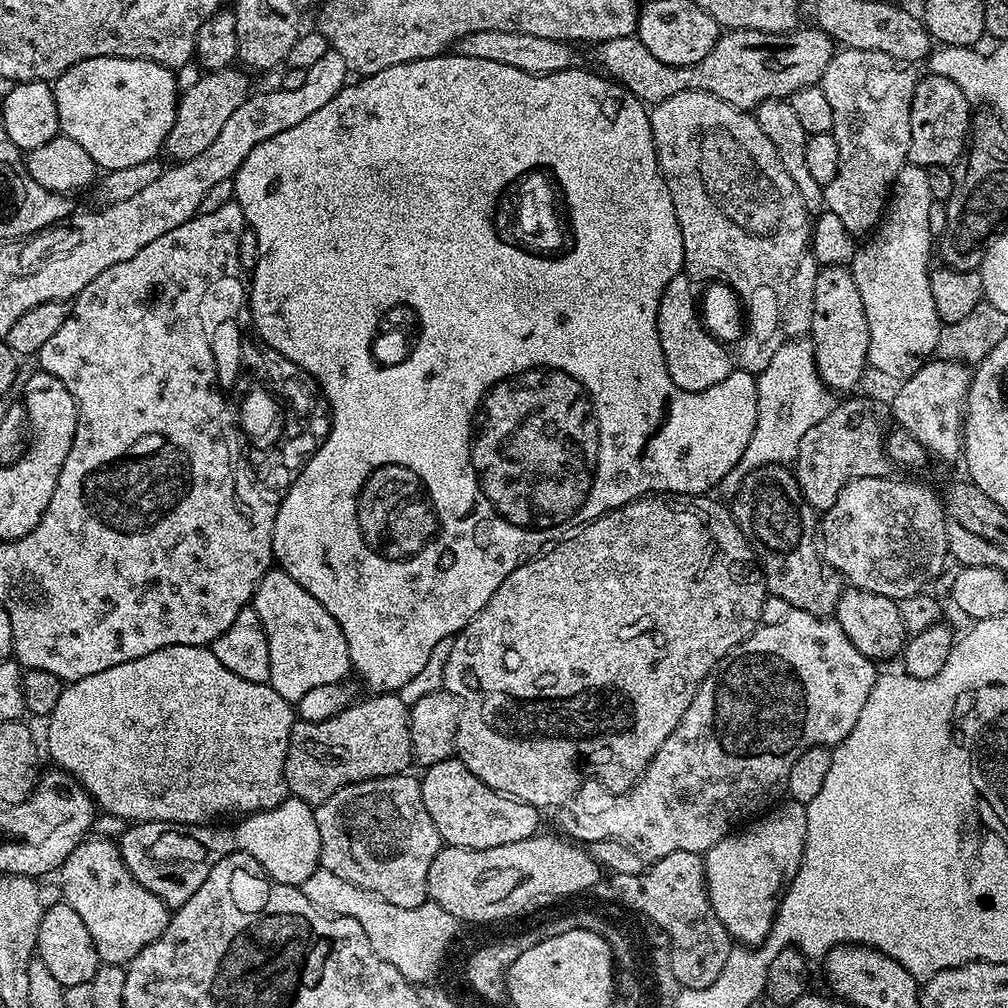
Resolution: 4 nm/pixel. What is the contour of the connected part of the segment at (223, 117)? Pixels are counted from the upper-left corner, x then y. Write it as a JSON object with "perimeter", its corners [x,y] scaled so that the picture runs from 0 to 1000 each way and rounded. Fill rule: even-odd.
{"perimeter":[[[234,65],[218,67],[215,71],[203,70],[199,79],[188,89],[178,92],[173,125],[169,125],[169,133],[163,138],[162,146],[164,152],[168,151],[172,155],[172,160],[188,159],[200,153],[200,149],[204,149],[204,145],[216,137],[216,132],[220,125],[224,125],[228,113],[232,113],[232,109],[236,109],[236,105],[240,105],[240,101],[246,98],[247,72],[239,70]]]}

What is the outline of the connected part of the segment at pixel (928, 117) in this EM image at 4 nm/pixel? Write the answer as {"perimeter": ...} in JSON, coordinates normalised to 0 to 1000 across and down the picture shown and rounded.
{"perimeter":[[[924,73],[910,78],[907,97],[903,105],[903,149],[902,160],[916,167],[947,164],[957,154],[962,138],[965,112],[960,111],[962,100],[946,81],[940,77]]]}

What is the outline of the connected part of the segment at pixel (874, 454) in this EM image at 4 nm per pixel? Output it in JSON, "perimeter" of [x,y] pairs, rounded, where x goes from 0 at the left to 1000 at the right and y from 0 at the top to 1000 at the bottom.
{"perimeter":[[[842,392],[830,400],[792,438],[788,467],[798,497],[811,509],[816,510],[827,502],[837,483],[851,474],[881,472],[887,464],[880,444],[877,443],[883,428],[883,405],[880,400],[865,393]]]}

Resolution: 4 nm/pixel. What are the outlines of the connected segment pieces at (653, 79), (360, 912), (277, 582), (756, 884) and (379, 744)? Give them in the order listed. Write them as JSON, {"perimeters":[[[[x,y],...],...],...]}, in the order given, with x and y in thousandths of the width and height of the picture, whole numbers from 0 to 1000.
{"perimeters":[[[[791,26],[784,32],[757,32],[756,30],[736,30],[735,28],[727,28],[719,31],[713,36],[713,38],[711,38],[708,50],[704,50],[704,54],[700,54],[700,58],[696,58],[696,62],[688,62],[685,65],[669,65],[668,63],[657,62],[655,58],[651,58],[649,54],[645,53],[645,50],[642,50],[640,44],[630,35],[622,36],[621,38],[596,41],[595,44],[590,47],[589,52],[591,52],[591,56],[598,65],[596,68],[606,78],[623,88],[623,91],[629,92],[629,94],[634,97],[636,102],[650,105],[655,103],[657,100],[660,100],[661,97],[668,96],[669,93],[677,93],[678,91],[699,91],[700,93],[708,93],[708,97],[716,97],[716,101],[724,101],[730,107],[748,109],[758,99],[784,97],[789,93],[789,91],[796,89],[800,85],[804,85],[805,83],[813,83],[815,73],[819,69],[819,65],[823,65],[823,62],[825,61],[825,57],[827,55],[827,41],[825,41],[825,39],[823,39],[817,31],[809,26],[803,26],[803,28]]],[[[319,860],[313,861],[312,867],[308,867],[308,871],[304,871],[304,875],[300,878],[300,884],[304,887],[304,891],[308,891],[308,895],[312,895],[312,899],[324,905],[326,909],[342,909],[351,911],[351,915],[356,915],[359,923],[363,923],[363,931],[367,931],[367,938],[371,938],[371,946],[375,946],[375,950],[387,954],[387,958],[391,958],[391,962],[395,962],[413,978],[426,975],[438,963],[440,944],[444,942],[445,938],[454,928],[452,909],[438,903],[438,899],[428,895],[422,895],[410,901],[391,899],[370,885],[364,885],[362,881],[356,881],[343,875],[343,871],[335,871],[335,867],[327,867],[327,863]]],[[[277,562],[267,563],[260,577],[256,577],[248,601],[260,613],[260,625],[264,625],[264,637],[268,641],[266,678],[280,692],[297,696],[308,685],[336,679],[344,667],[350,666],[345,638],[327,605]]],[[[789,796],[781,797],[775,797],[747,813],[741,819],[723,825],[704,844],[697,846],[702,890],[708,905],[712,907],[716,919],[720,919],[727,934],[738,938],[755,937],[761,931],[770,904],[774,902],[774,892],[782,886],[794,862],[800,839],[800,801]]],[[[379,687],[366,689],[366,694],[357,694],[346,697],[345,701],[340,702],[333,710],[323,712],[319,716],[308,716],[307,714],[295,713],[288,724],[288,736],[284,744],[284,760],[282,761],[282,775],[286,778],[287,787],[295,794],[303,794],[305,798],[311,800],[318,798],[327,788],[331,788],[336,782],[341,782],[344,778],[354,778],[360,774],[374,774],[377,770],[395,770],[406,765],[405,758],[410,757],[409,741],[407,740],[407,708],[406,699],[399,696],[399,692],[391,687]]]]}

